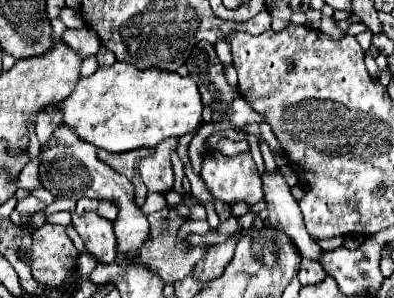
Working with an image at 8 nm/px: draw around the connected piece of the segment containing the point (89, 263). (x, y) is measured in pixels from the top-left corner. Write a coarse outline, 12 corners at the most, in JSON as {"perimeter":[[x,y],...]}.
{"perimeter":[[81,254],[77,269],[84,280],[97,263],[91,257]]}

